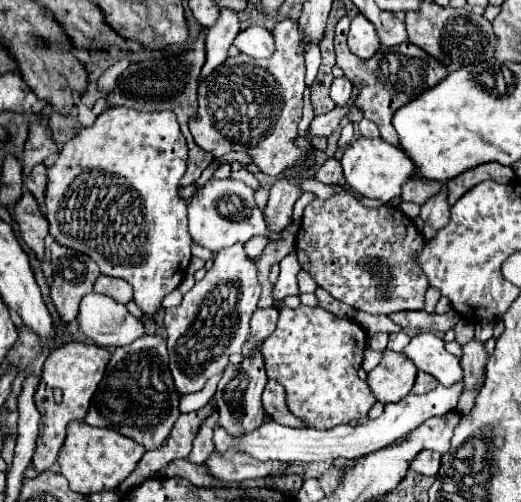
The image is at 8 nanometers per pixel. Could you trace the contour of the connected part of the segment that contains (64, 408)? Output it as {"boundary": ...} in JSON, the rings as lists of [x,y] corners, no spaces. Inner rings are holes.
{"boundary":[[[86,342],[62,344],[60,348],[52,350],[50,356],[46,358],[42,368],[42,380],[36,390],[36,406],[42,414],[42,422],[40,422],[40,434],[36,438],[32,468],[36,468],[38,472],[50,470],[50,466],[56,462],[58,452],[66,438],[66,426],[72,420],[84,420],[90,406],[90,398],[104,376],[108,360],[110,360],[108,348],[98,348],[96,344],[86,344]]]}

